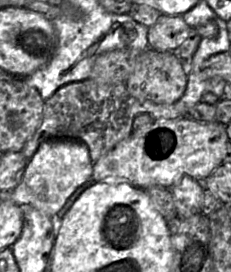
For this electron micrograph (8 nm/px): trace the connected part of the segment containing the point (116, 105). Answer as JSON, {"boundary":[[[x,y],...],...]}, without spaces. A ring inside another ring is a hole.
{"boundary":[[[92,79],[72,82],[60,87],[44,102],[42,121],[26,142],[21,153],[29,161],[45,140],[78,140],[87,146],[90,158],[95,163],[132,134],[133,120],[141,113],[148,113],[154,119],[182,117],[176,102],[156,104],[150,101],[139,101],[129,94],[126,83],[100,84]]]}

